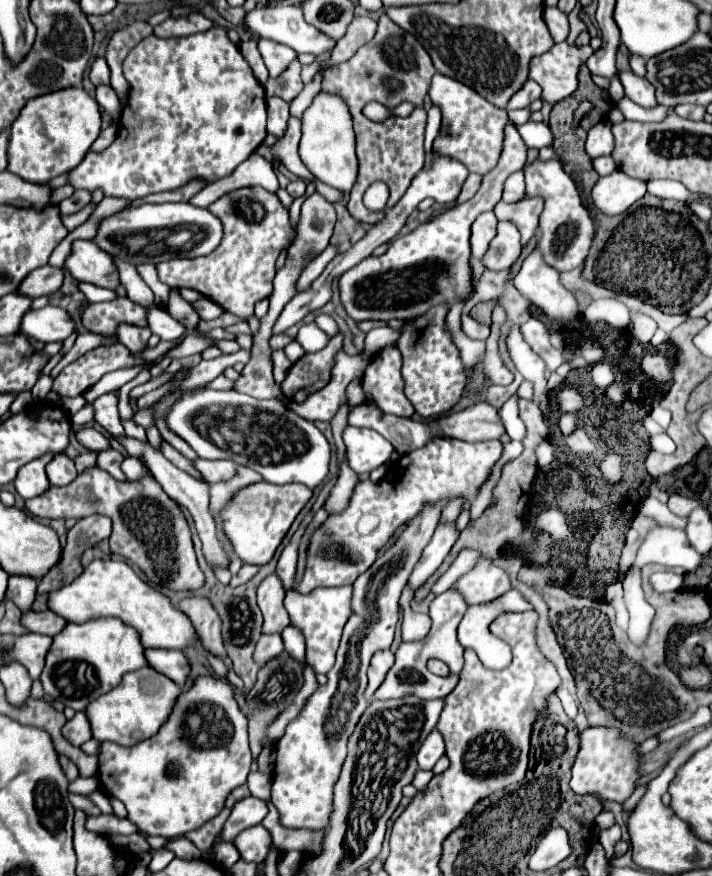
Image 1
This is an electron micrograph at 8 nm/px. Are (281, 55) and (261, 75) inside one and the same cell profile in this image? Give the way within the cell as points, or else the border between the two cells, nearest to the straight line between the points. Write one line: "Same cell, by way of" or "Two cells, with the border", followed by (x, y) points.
Two cells, with the border (253, 37), (255, 42), (257, 42), (258, 49), (260, 50), (260, 55), (262, 56), (262, 59), (264, 60), (266, 67), (268, 68), (269, 76)

